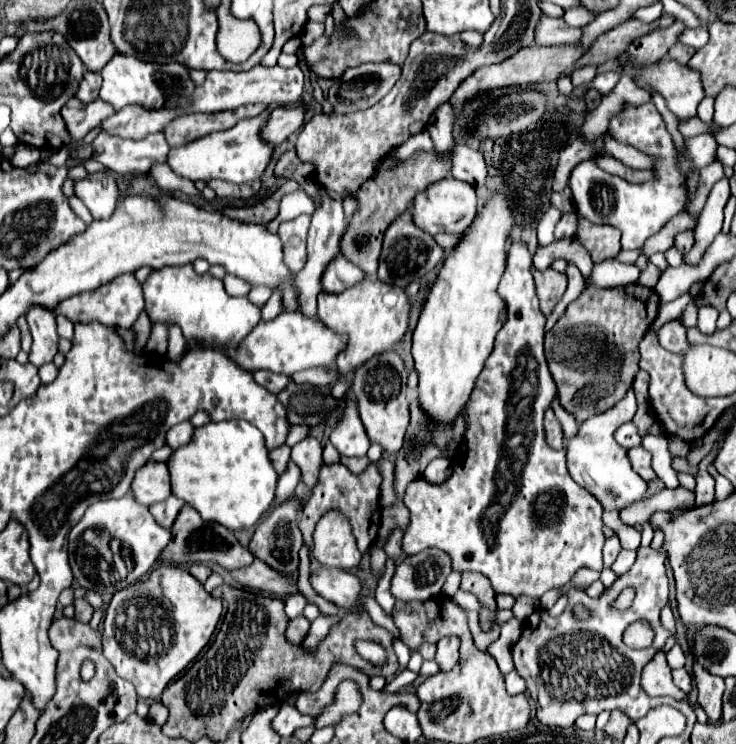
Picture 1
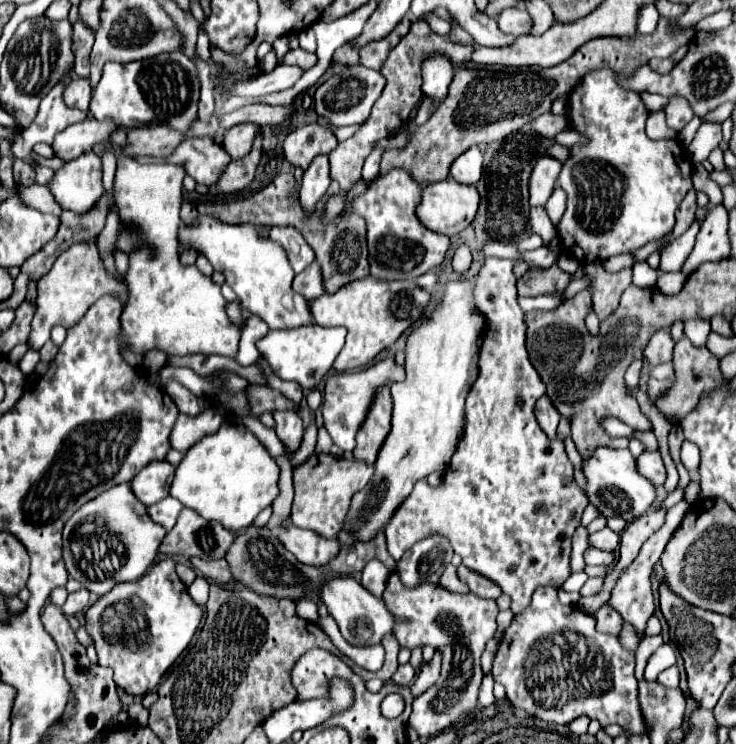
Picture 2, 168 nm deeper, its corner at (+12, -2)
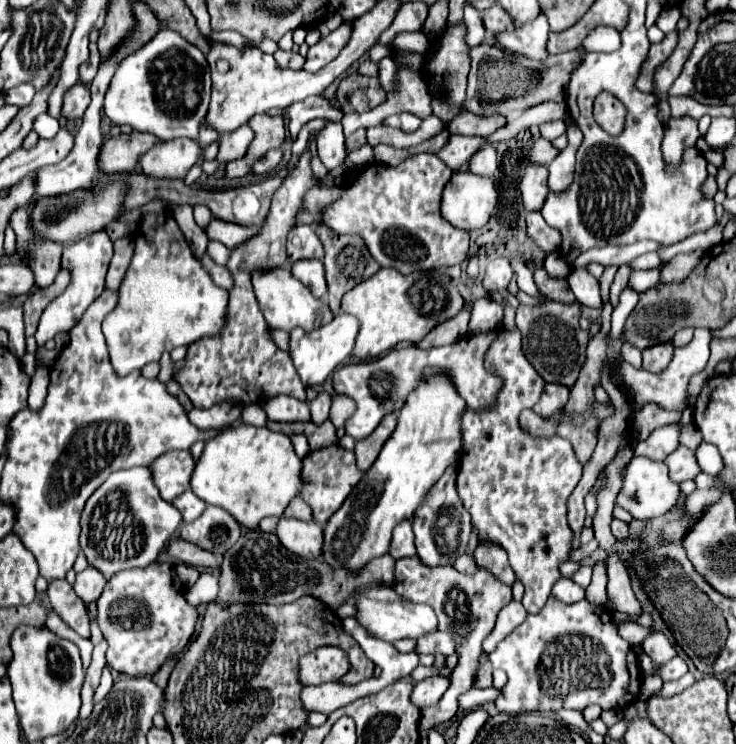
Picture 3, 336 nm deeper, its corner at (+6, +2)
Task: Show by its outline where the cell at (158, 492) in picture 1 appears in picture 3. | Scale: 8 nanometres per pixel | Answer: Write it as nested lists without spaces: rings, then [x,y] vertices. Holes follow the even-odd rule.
[[[186,449],[182,451],[168,451],[158,461],[152,463],[154,483],[158,485],[162,497],[166,501],[174,501],[178,495],[182,495],[186,489],[190,489],[190,479],[196,467],[196,459]]]

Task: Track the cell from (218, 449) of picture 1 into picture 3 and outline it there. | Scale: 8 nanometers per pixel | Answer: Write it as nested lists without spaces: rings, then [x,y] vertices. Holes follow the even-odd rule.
[[[242,423],[242,425],[230,427],[228,431],[220,433],[218,437],[206,443],[206,449],[198,459],[190,485],[192,485],[192,491],[198,493],[198,497],[202,497],[206,503],[222,505],[222,509],[228,509],[228,513],[234,513],[240,525],[254,529],[264,517],[282,517],[288,503],[300,493],[300,487],[304,485],[302,459],[294,453],[294,447],[288,435],[270,431],[268,427],[254,427],[254,425]]]

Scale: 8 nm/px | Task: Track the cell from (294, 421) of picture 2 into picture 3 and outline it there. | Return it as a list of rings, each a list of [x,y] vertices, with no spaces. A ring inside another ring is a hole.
[[[276,395],[262,403],[262,409],[266,411],[270,421],[308,421],[310,419],[310,407],[306,401],[298,401],[290,395]]]

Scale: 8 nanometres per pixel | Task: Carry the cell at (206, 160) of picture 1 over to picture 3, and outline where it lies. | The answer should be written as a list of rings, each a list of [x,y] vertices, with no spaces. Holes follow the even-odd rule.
[[[158,31],[142,49],[120,61],[106,93],[104,111],[118,125],[132,125],[160,139],[198,139],[200,119],[210,101],[210,67],[198,47],[178,33]]]

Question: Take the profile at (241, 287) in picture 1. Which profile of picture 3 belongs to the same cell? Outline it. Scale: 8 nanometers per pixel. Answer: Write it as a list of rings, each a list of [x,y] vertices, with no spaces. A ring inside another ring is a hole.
[[[208,241],[208,255],[220,263],[220,265],[226,265],[226,259],[228,259],[228,247],[222,245],[220,241]]]

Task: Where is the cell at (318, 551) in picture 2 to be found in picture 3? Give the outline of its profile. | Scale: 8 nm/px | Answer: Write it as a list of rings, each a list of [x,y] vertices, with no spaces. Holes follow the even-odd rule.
[[[282,517],[276,527],[280,543],[306,559],[320,559],[322,555],[322,525],[314,521],[300,521],[292,517]]]

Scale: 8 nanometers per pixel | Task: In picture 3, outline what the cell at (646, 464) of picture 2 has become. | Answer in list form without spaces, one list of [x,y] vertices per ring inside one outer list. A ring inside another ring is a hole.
[[[682,445],[672,455],[668,455],[666,465],[670,469],[670,479],[676,483],[682,483],[686,479],[694,479],[700,473],[700,465],[696,461],[694,451],[690,451]]]

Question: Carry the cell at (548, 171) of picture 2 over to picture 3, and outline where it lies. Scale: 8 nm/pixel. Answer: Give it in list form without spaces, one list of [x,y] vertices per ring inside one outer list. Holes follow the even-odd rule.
[[[528,165],[520,181],[520,191],[524,209],[540,211],[548,195],[548,169],[542,165]]]

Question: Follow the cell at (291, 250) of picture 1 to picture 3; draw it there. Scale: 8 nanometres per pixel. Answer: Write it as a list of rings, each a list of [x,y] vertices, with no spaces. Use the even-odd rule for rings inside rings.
[[[296,225],[288,233],[288,261],[324,259],[324,249],[310,225]]]

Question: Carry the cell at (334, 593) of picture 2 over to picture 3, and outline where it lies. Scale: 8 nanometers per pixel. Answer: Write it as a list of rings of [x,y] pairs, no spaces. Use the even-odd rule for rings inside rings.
[[[392,587],[390,589],[362,589],[362,593],[358,593],[356,597],[356,607],[358,607],[358,615],[356,615],[358,623],[370,629],[370,633],[378,633],[378,637],[390,643],[398,639],[406,639],[406,637],[418,639],[422,635],[438,631],[438,617],[430,605],[410,603],[398,597],[398,593],[394,593]]]

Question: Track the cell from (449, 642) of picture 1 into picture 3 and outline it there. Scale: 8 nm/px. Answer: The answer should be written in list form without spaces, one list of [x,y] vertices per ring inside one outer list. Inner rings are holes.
[[[430,677],[426,679],[424,683],[416,683],[414,685],[414,691],[410,695],[410,701],[416,705],[416,707],[430,707],[430,705],[436,705],[438,703],[438,697],[442,697],[448,689],[450,681],[446,677]]]

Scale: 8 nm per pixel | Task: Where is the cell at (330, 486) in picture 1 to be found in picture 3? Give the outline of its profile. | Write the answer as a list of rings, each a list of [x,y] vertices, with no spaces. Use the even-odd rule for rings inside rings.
[[[330,445],[324,449],[310,451],[304,457],[302,475],[306,477],[306,485],[302,487],[300,497],[312,507],[314,521],[320,525],[324,525],[332,517],[332,513],[336,513],[340,509],[342,501],[348,497],[348,493],[354,489],[354,485],[362,479],[362,471],[356,467],[354,453],[340,445]]]

